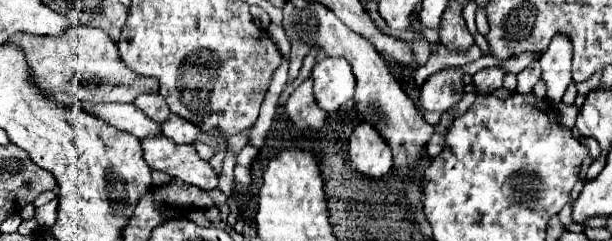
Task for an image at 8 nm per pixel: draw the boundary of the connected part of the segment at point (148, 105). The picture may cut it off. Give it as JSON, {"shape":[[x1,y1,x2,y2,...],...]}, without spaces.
{"shape":[[142,94,142,96,138,96,134,100,134,106,138,110,142,110,150,120,154,120,158,124,162,124,170,116,168,104,160,94]]}

